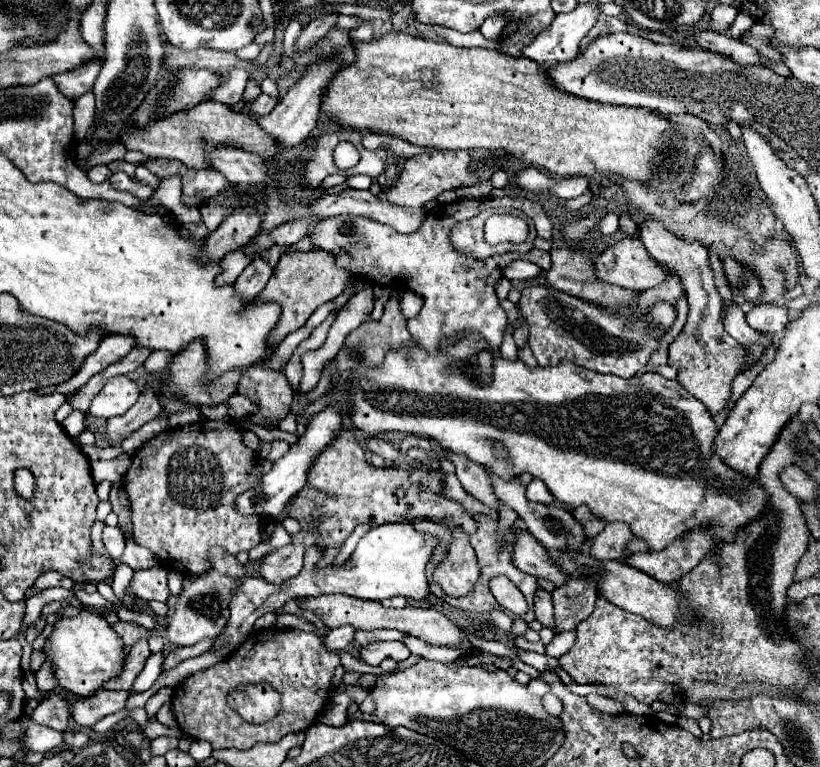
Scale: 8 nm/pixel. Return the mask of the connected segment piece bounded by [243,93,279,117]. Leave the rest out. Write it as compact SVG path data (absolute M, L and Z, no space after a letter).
M261 93L253 103L251 103L251 107L249 105L245 105L243 107L243 113L247 113L247 115L269 115L273 109L275 109L275 105L279 103L279 99L277 97L269 97L269 95L265 95L265 93Z

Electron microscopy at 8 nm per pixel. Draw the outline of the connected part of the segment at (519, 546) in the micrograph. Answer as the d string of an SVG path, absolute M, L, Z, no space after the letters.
M521 523L513 525L513 533L515 533L515 543L511 559L517 569L533 577L545 577L553 581L557 587L567 581L565 573L557 571L557 565L553 563L549 551Z

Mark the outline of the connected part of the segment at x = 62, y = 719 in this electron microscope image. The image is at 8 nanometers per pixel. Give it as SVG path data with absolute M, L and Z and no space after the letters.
M49 695L47 699L43 699L35 711L33 711L33 721L37 721L39 725L51 727L55 731L65 731L69 725L69 711L71 711L71 701L67 701L61 695Z

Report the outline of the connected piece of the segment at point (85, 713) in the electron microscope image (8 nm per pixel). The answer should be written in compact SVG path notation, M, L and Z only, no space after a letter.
M97 691L91 697L79 699L77 703L73 703L73 719L75 723L83 725L83 727L91 727L95 725L99 719L103 719L105 715L111 715L115 711L125 709L125 703L129 699L129 691Z

